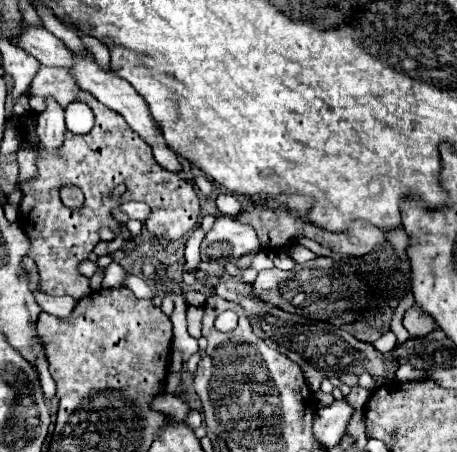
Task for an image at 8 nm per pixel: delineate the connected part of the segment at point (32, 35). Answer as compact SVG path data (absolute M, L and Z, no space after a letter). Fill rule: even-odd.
M26 24L16 38L16 46L38 58L44 66L68 68L68 64L72 64L72 50L66 48L66 44L46 28L34 28Z

